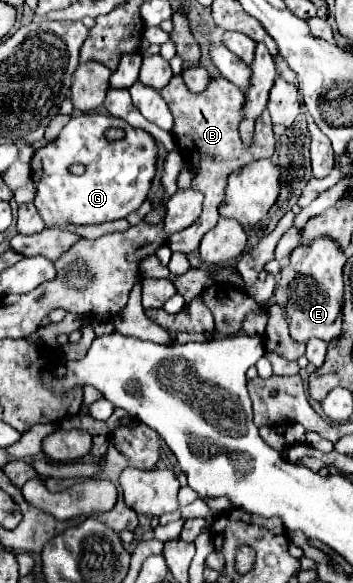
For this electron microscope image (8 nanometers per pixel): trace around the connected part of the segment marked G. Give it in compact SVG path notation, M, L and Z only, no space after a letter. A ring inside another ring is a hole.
M77 114L69 120L69 124L63 126L57 140L49 142L33 154L31 166L35 166L33 180L37 182L33 204L35 208L39 208L39 216L43 216L47 228L69 224L103 224L127 218L127 214L137 210L147 198L151 180L155 176L155 158L155 140L147 132L135 130L125 120L111 114ZM109 128L125 130L125 138L109 142L105 138L105 132ZM73 162L85 164L85 174L73 174L69 170Z

